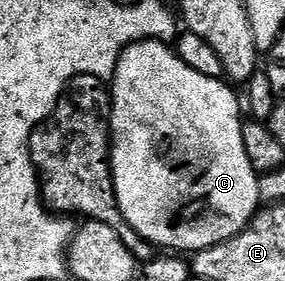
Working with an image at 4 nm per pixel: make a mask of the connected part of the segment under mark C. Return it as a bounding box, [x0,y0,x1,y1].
[109,39,262,253]

